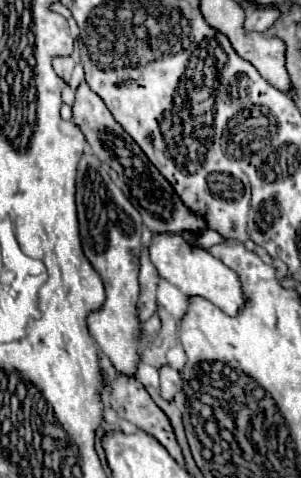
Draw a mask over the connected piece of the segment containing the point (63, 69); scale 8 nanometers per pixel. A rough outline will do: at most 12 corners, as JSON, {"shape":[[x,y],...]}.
{"shape":[[55,56],[53,68],[65,82],[71,80],[73,56]]}

